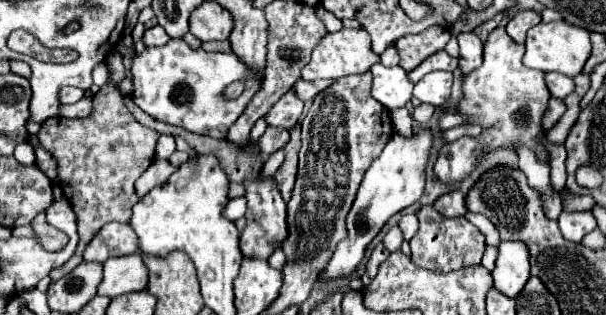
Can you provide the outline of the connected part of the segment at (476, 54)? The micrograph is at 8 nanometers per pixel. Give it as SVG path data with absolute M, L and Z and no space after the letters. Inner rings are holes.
M469 31L469 33L459 33L459 49L461 49L461 57L459 57L459 67L463 71L463 75L467 75L469 71L473 71L475 67L481 65L481 55L483 55L483 43L481 39Z

